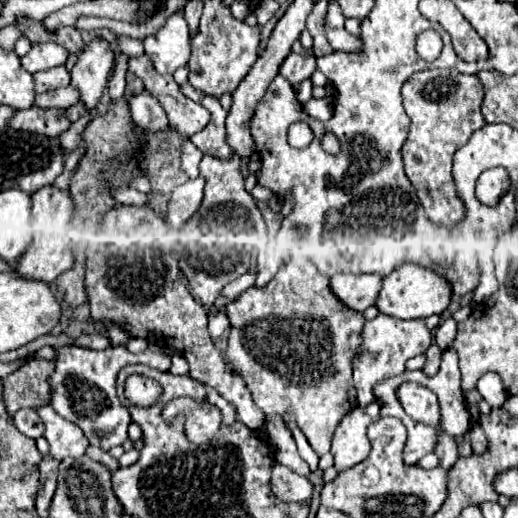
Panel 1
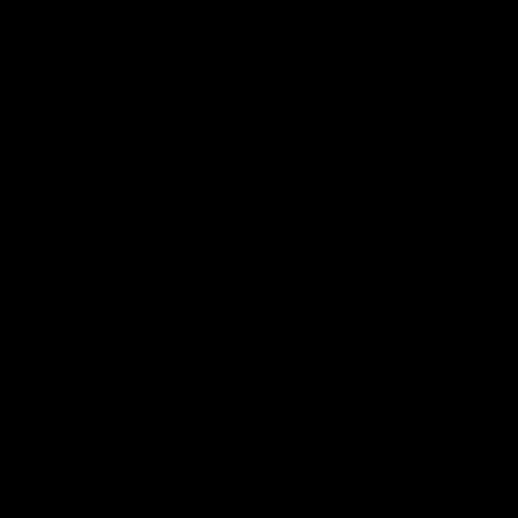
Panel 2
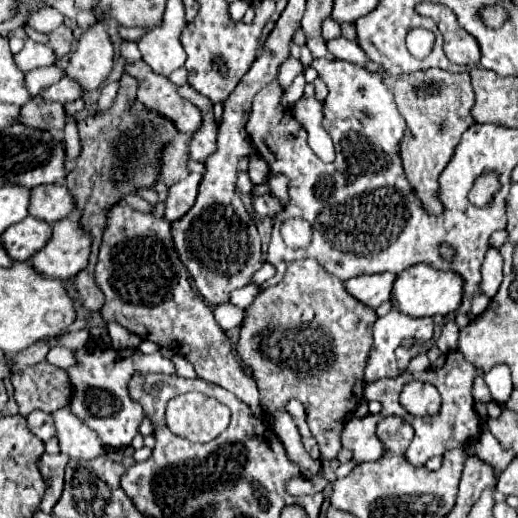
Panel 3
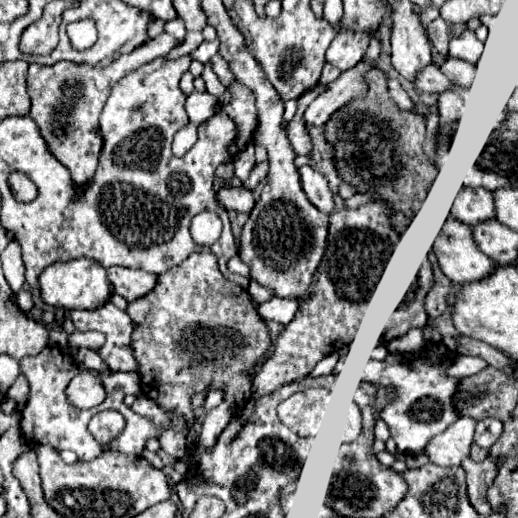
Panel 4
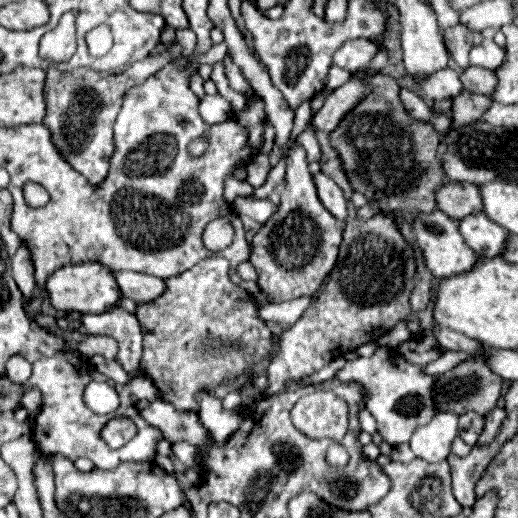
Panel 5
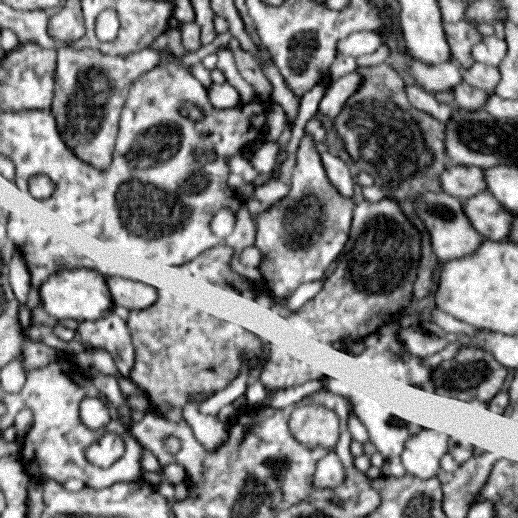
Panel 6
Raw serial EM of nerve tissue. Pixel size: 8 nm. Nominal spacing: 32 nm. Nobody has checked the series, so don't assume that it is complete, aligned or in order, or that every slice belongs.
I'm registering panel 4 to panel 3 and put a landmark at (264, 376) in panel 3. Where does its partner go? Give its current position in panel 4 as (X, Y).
(244, 372)

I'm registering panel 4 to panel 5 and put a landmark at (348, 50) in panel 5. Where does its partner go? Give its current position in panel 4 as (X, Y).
(341, 47)

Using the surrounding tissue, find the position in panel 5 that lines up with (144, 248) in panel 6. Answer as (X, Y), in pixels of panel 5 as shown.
(140, 257)

